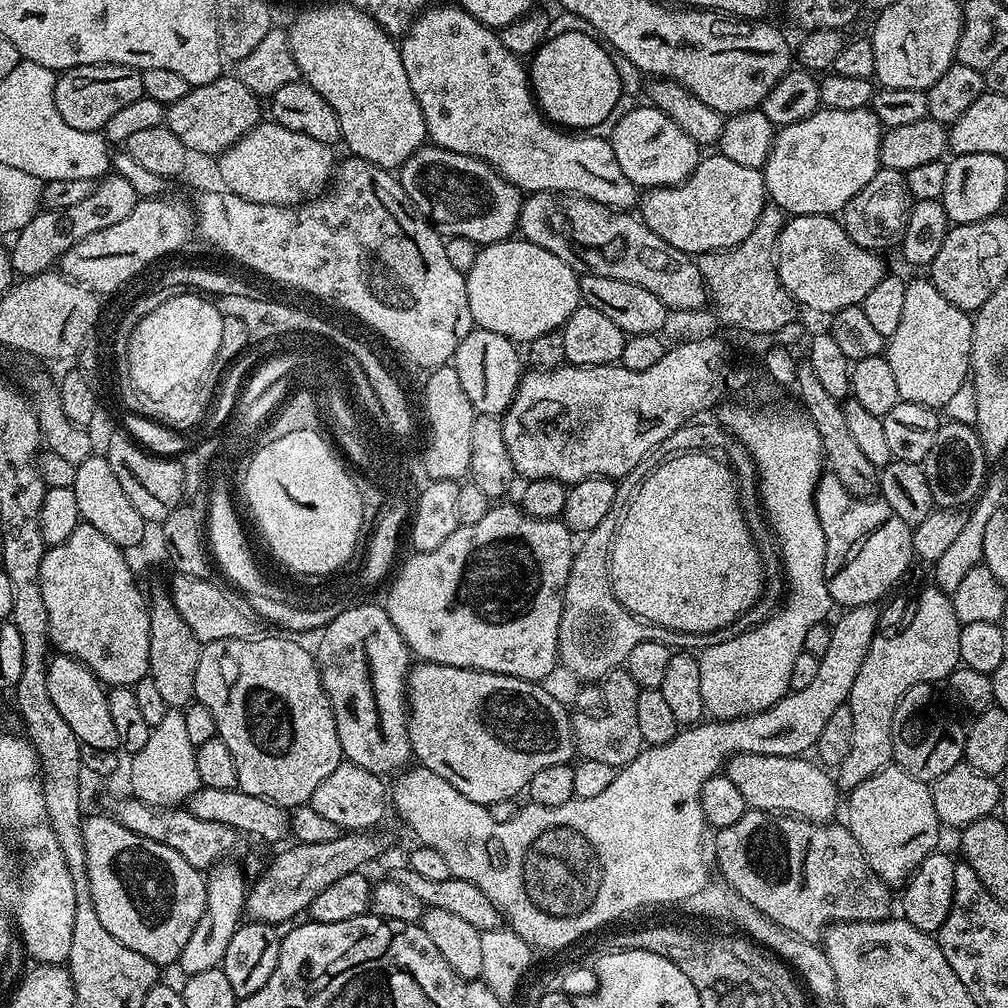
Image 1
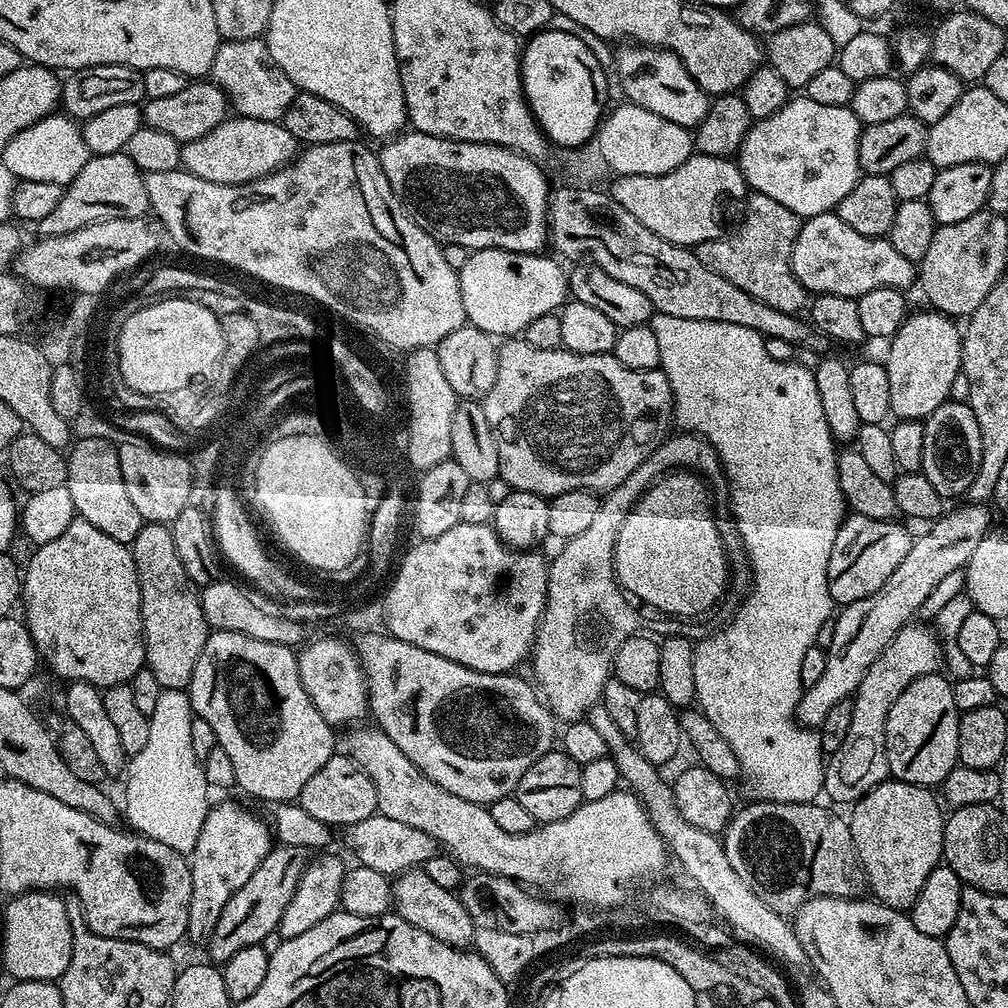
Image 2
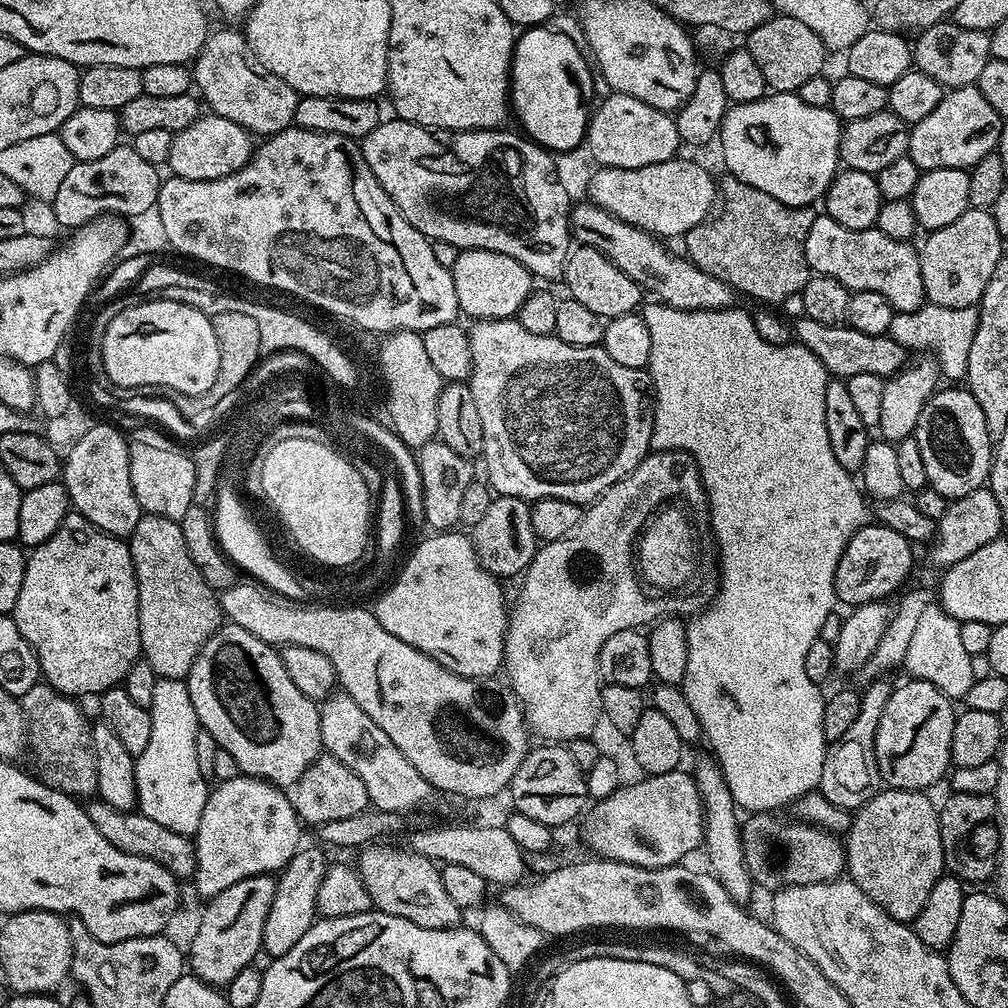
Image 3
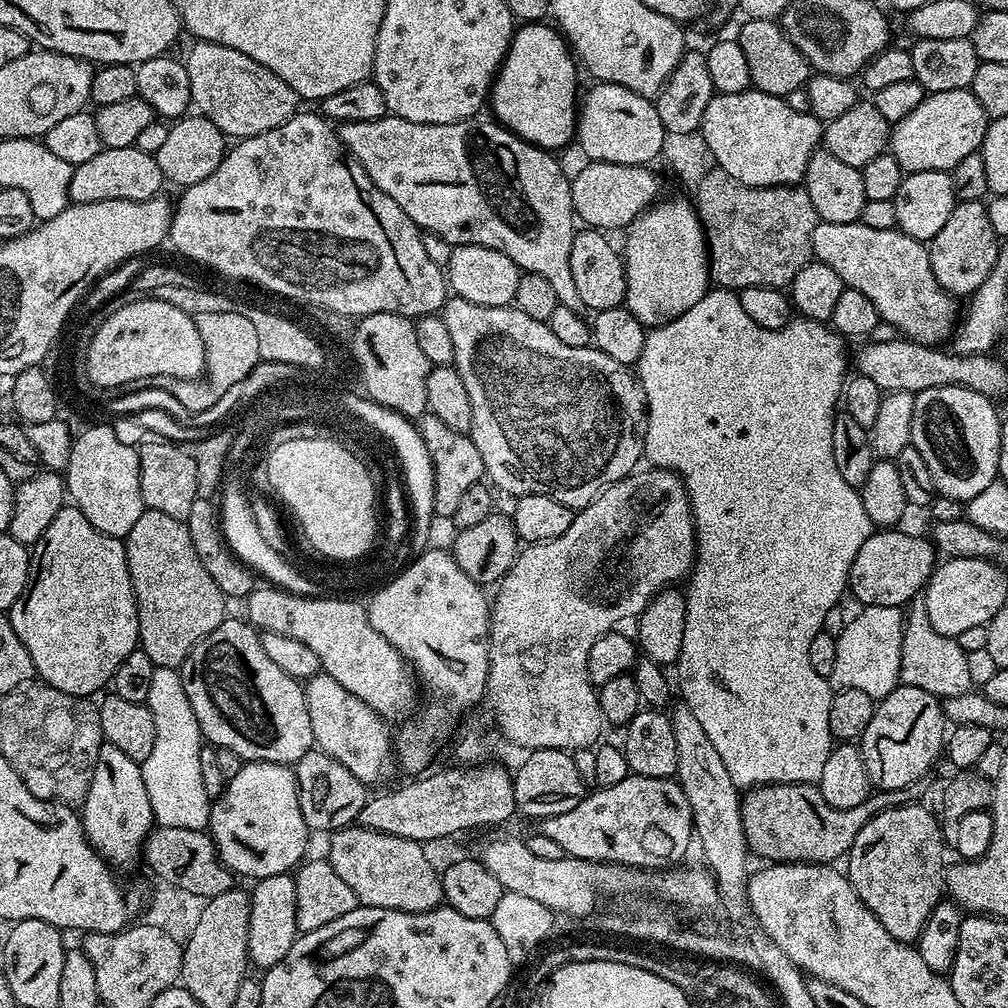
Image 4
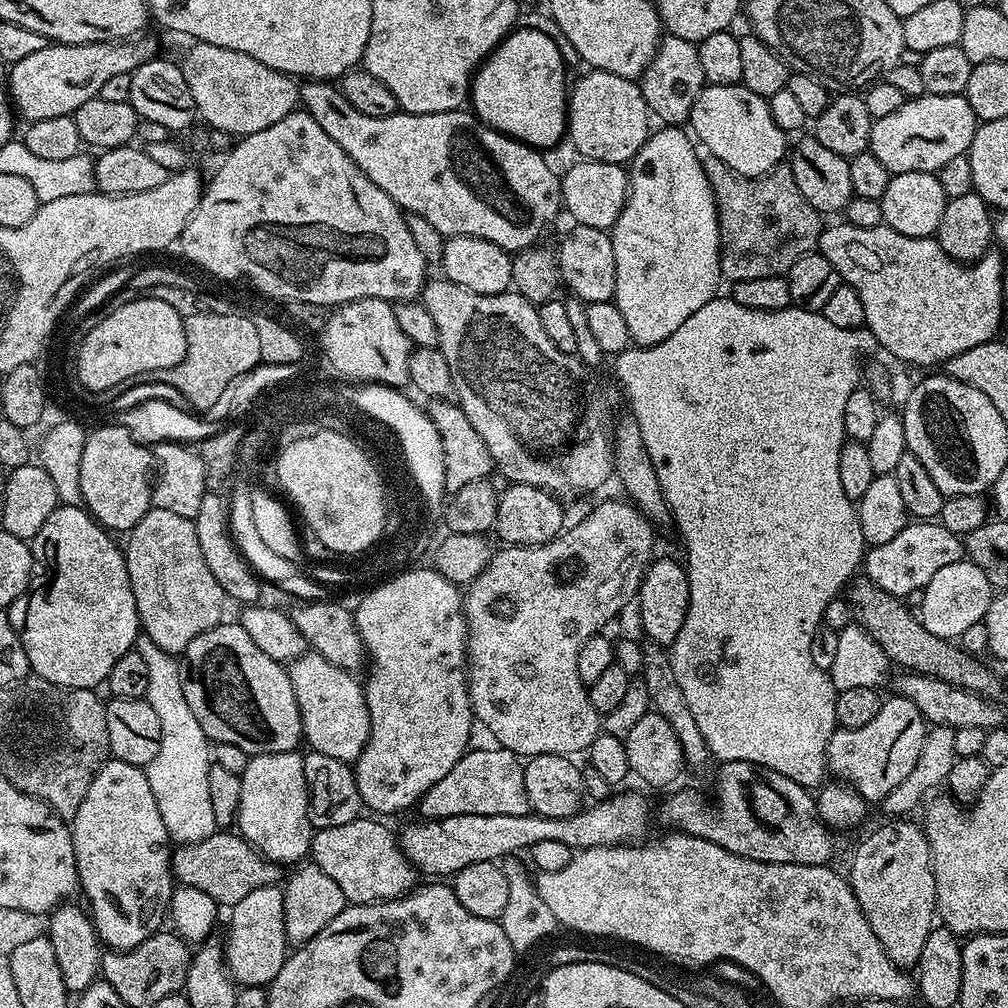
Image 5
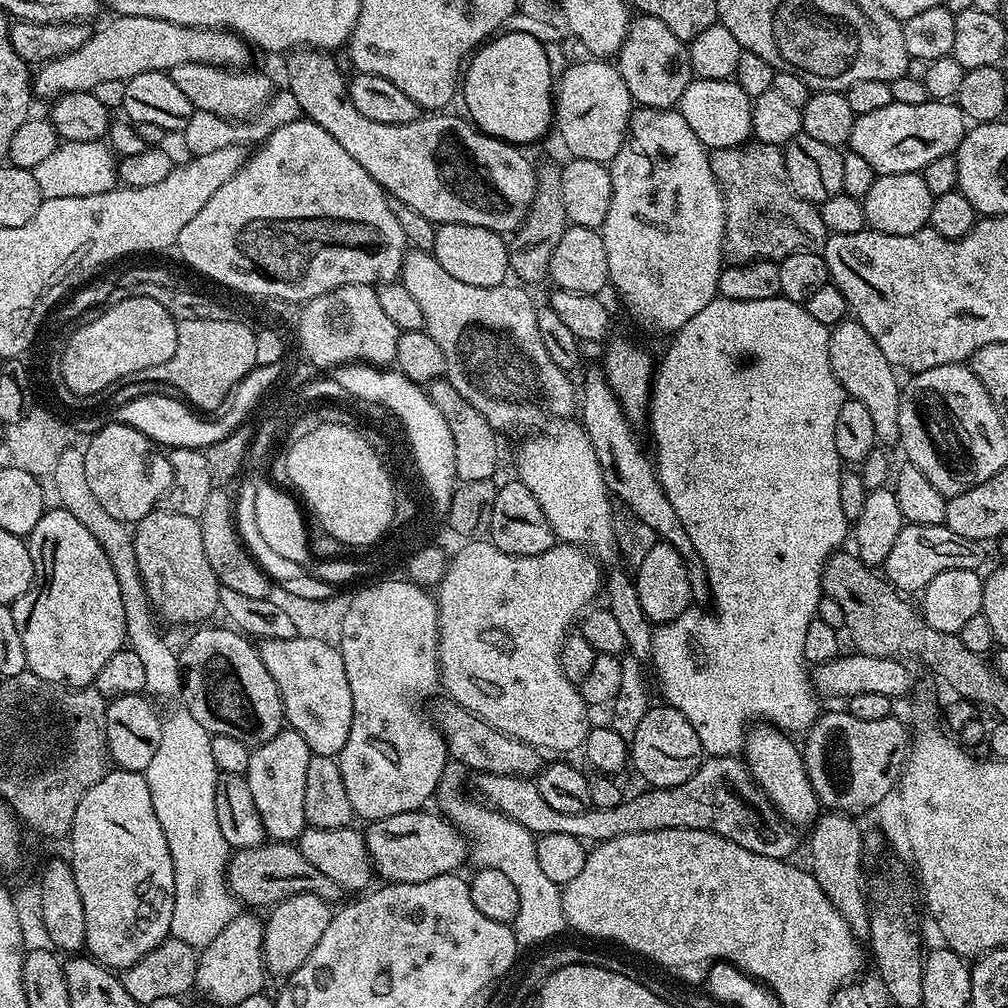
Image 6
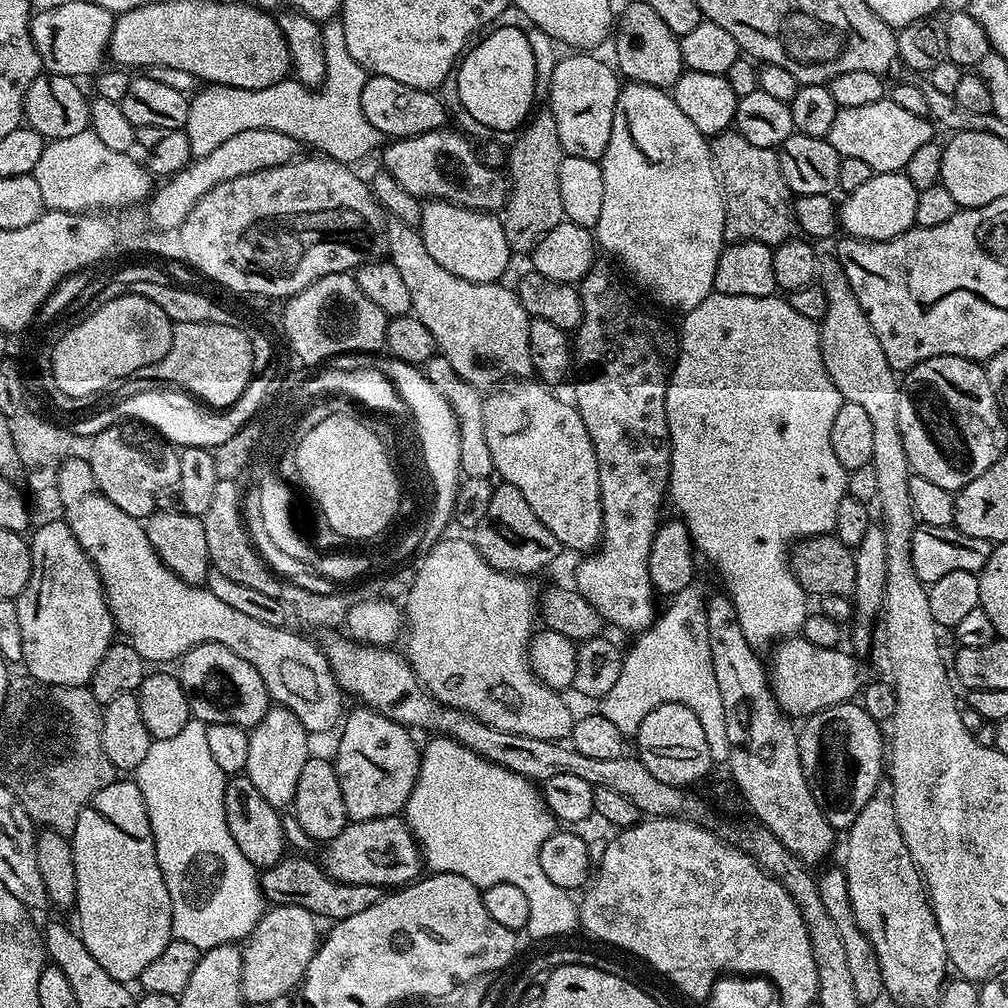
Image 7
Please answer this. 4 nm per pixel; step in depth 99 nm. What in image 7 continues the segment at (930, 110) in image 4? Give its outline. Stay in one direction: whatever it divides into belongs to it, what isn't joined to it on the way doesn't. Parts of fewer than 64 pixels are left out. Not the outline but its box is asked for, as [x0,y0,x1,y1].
[827,98,934,173]

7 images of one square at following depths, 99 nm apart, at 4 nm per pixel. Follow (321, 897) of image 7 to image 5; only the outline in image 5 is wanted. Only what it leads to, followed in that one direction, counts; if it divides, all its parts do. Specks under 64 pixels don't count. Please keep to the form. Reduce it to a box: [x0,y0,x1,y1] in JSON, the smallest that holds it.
[172,830,281,906]

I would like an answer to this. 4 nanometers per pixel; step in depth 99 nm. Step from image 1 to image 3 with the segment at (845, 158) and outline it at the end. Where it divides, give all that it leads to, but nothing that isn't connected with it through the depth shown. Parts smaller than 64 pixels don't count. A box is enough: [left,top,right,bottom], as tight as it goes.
[718,92,842,208]

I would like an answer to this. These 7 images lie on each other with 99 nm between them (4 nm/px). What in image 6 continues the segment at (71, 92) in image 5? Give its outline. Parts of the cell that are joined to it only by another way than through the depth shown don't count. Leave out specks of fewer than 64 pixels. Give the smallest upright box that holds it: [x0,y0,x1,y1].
[34,16,248,102]

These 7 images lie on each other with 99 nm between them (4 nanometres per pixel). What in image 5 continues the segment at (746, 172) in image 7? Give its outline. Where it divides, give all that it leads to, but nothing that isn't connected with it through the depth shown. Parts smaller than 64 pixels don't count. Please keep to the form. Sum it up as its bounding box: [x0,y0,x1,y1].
[702,155,822,281]

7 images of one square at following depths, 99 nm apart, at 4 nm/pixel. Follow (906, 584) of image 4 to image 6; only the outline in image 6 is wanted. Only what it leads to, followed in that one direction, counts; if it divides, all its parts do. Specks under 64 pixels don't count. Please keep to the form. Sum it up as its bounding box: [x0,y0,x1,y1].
[882,523,985,594]

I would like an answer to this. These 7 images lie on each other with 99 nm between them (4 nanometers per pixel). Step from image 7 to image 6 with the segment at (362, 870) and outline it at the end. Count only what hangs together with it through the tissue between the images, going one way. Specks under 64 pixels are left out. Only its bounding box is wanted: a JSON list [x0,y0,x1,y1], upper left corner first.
[363,810,470,884]

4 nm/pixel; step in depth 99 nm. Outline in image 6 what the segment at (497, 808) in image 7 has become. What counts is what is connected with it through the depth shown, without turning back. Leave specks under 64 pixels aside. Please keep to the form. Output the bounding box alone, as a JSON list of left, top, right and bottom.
[438,762,566,945]

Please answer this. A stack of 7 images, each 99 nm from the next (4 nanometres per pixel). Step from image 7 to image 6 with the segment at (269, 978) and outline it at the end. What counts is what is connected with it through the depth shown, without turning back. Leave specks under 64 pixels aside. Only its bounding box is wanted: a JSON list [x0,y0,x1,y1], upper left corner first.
[264,894,333,978]

